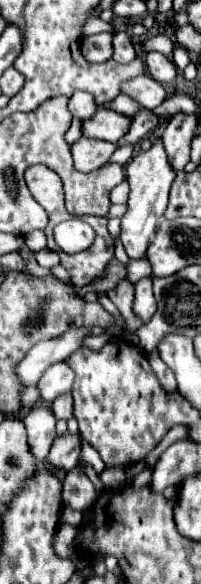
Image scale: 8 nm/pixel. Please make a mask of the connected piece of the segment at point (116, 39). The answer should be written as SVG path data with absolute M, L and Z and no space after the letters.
M116 32L112 36L112 46L114 46L112 60L120 62L120 64L128 64L136 58L136 48L134 48L134 44L126 32Z

